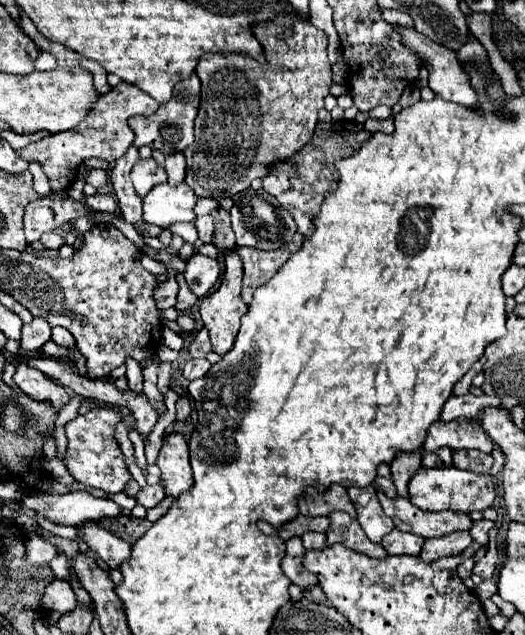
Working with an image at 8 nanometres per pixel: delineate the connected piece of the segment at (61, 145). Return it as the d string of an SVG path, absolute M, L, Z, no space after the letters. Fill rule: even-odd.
M119 82L119 86L111 88L111 92L99 96L95 108L91 108L87 118L83 122L79 122L75 128L63 130L63 132L57 132L57 134L51 134L47 138L33 142L33 144L25 146L23 150L19 150L19 156L23 156L29 162L31 160L41 162L45 174L49 176L53 190L67 190L75 180L77 166L85 158L99 156L99 158L105 158L111 162L119 160L135 140L135 134L127 126L127 120L137 114L151 116L155 112L155 108L159 108L157 100L153 100L145 92L139 92L139 88L135 88L127 82Z

